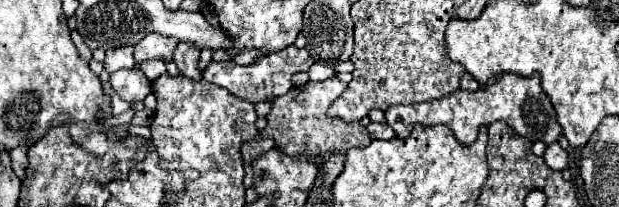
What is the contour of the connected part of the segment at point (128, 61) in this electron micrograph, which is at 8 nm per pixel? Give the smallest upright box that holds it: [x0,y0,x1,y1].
[104,46,136,74]

